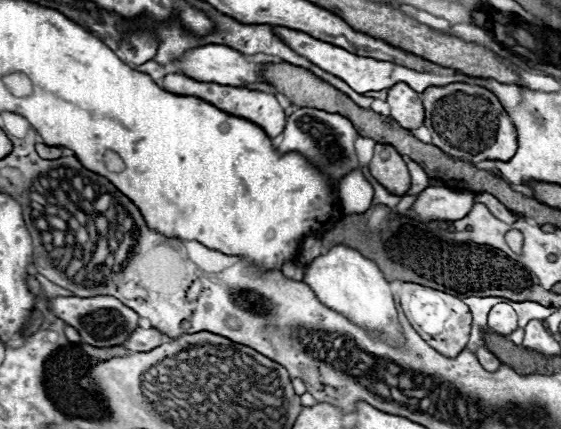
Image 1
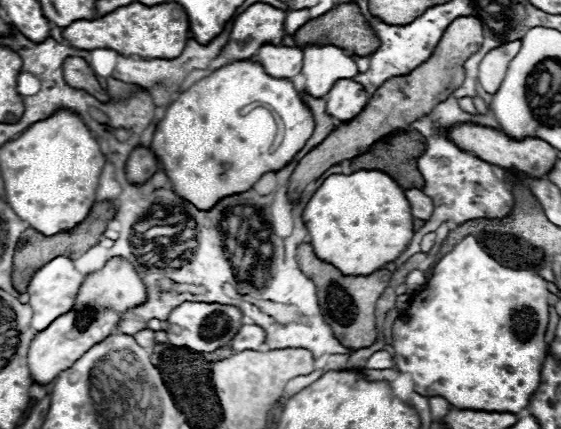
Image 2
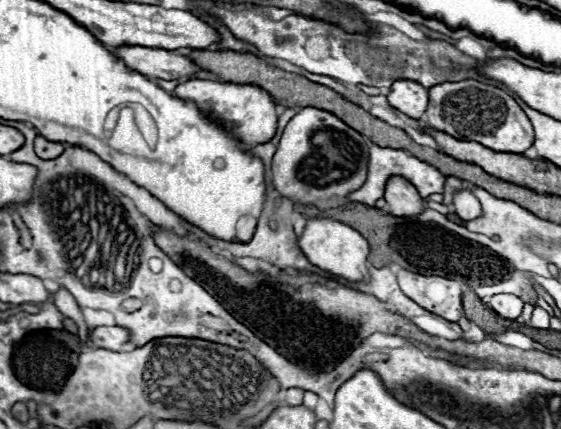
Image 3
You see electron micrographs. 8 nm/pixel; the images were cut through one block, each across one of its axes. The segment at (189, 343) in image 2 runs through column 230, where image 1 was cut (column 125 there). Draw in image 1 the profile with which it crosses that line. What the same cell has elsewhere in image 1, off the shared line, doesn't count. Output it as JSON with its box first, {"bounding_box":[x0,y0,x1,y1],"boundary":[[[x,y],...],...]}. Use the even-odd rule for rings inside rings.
{"bounding_box":[46,296,138,348],"boundary":[[[56,296],[56,298],[46,298],[48,310],[62,318],[66,324],[74,326],[82,340],[86,344],[92,344],[96,348],[110,348],[110,346],[120,346],[136,328],[138,328],[138,314],[134,314],[134,310],[130,310],[128,306],[124,306],[122,302],[118,302],[116,298],[102,298],[102,296],[94,296],[94,298],[78,298],[78,296]]]}

